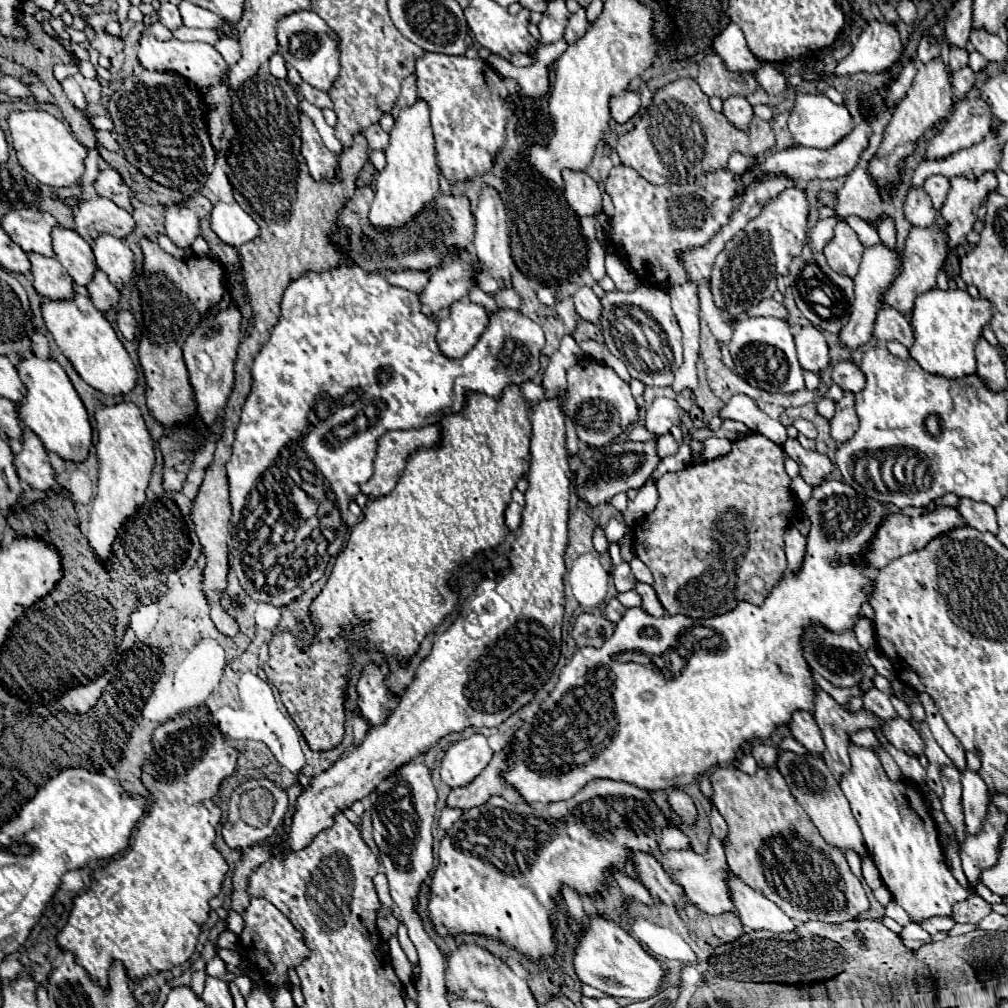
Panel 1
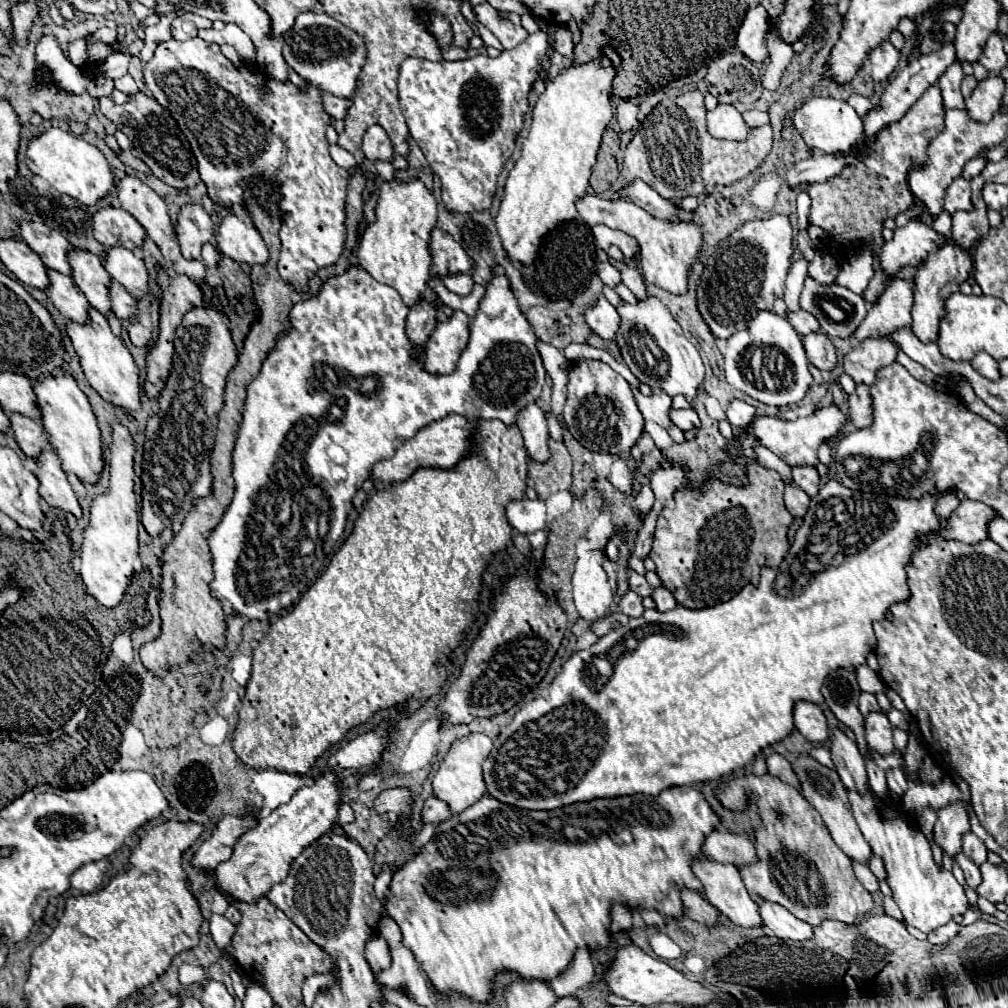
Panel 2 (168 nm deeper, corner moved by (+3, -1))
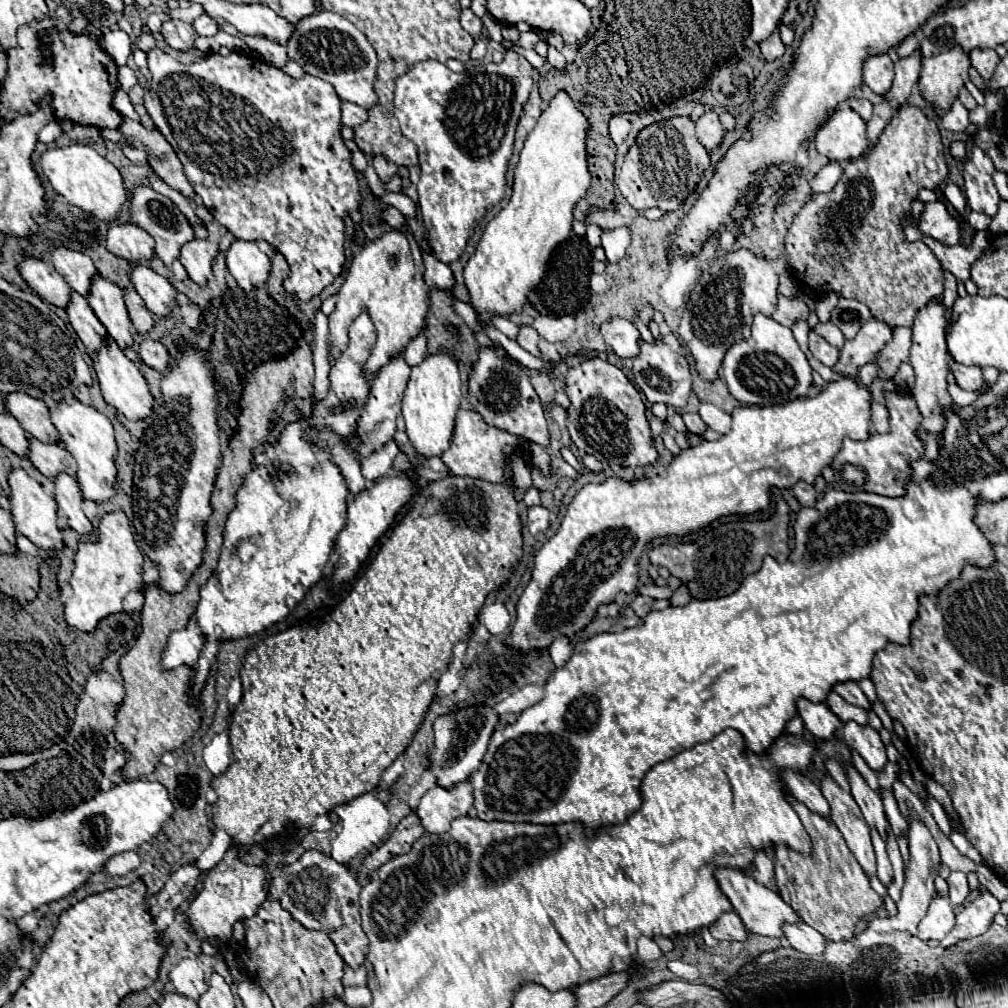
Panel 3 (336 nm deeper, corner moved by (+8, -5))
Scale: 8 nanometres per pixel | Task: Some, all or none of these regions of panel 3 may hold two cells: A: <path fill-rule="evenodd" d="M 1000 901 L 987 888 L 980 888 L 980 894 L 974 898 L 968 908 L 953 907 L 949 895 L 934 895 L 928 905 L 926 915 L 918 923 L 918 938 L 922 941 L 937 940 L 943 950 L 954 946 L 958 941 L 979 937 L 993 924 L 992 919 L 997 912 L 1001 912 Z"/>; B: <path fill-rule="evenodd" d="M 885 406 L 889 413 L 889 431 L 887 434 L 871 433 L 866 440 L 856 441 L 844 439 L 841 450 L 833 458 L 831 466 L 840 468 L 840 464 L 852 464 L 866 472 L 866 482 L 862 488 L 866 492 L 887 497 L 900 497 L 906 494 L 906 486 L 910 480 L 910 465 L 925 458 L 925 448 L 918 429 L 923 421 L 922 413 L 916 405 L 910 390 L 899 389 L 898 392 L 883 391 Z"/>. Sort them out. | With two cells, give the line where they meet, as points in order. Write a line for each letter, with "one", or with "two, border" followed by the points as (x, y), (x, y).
A: two, border (956, 909), (954, 925), (939, 941)
B: one

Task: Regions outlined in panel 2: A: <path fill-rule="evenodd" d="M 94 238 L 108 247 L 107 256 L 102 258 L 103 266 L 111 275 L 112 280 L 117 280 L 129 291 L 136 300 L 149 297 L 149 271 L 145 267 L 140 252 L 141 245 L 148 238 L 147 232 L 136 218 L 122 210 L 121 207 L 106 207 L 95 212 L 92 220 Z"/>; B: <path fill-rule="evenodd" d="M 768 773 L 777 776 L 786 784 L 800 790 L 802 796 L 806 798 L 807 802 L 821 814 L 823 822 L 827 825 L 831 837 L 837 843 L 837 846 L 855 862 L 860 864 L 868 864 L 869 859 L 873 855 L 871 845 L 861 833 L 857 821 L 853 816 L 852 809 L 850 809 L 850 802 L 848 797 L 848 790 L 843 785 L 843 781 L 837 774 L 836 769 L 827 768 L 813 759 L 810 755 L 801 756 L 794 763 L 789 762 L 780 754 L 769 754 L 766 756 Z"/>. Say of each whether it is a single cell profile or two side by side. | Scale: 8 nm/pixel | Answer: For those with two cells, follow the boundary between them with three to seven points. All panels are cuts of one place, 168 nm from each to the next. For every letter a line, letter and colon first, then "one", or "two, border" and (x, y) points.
A: two, border (108, 249), (121, 245), (137, 252)
B: two, border (794, 763), (793, 769), (800, 784), (800, 791)

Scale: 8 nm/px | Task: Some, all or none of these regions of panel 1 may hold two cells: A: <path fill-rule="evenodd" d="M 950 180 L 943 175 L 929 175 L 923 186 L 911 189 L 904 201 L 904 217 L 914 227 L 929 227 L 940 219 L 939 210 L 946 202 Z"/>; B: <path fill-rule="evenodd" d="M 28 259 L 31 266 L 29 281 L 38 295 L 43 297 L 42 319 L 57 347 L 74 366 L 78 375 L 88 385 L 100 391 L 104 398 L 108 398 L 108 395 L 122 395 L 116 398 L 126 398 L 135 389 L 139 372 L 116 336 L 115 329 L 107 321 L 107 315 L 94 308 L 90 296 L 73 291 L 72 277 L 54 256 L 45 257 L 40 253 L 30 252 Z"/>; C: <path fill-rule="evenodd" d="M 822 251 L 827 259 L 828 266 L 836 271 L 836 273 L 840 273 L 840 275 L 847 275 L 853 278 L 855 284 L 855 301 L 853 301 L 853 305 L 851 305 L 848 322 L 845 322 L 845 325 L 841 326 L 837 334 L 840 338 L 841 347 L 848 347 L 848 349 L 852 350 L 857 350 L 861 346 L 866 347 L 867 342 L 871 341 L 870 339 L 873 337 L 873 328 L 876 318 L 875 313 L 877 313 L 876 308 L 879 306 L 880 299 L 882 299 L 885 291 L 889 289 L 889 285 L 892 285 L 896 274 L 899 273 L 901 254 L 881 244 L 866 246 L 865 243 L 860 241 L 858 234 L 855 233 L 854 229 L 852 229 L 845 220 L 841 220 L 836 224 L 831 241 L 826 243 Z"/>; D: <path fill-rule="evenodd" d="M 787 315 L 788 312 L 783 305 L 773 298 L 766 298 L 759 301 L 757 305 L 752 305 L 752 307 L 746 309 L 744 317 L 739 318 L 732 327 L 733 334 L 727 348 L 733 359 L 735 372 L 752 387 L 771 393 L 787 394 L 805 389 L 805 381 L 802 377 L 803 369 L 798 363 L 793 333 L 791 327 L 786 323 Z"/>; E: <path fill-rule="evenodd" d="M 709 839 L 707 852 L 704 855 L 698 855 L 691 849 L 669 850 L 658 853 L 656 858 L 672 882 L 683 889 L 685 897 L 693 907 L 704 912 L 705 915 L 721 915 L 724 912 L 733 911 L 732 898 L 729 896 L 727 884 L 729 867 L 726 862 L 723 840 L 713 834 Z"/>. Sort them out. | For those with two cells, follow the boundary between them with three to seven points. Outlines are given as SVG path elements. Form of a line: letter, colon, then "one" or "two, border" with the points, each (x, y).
A: two, border (920, 188), (931, 201), (932, 206), (938, 210)
B: two, border (74, 292), (71, 296), (64, 298), (43, 298)
C: two, border (867, 246), (863, 251), (859, 267), (853, 278)
D: two, border (744, 316), (770, 315), (785, 320)
E: one

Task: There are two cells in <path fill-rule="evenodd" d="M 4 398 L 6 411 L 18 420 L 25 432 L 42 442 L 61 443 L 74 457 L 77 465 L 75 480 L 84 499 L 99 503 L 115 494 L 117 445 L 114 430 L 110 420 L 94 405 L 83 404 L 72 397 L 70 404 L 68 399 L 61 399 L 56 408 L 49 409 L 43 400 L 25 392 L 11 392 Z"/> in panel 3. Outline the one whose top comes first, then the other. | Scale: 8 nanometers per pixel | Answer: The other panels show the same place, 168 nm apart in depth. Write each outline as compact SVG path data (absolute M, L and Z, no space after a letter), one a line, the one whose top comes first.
M11 392L4 398L6 411L31 437L46 443L59 443L60 436L51 422L49 407L43 400L25 392Z
M73 397L70 400L72 402L68 404L68 399L61 399L56 408L49 409L51 422L60 436L59 443L74 457L77 465L75 480L82 497L96 503L106 501L115 494L117 480L117 445L112 423L94 405L83 404Z

